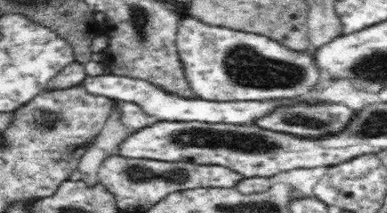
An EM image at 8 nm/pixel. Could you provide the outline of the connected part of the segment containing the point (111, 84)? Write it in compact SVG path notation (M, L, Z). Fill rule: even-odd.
M111 73L105 75L87 75L85 81L81 81L81 87L85 87L87 93L91 95L101 95L101 97L111 97L113 101L125 101L125 103L137 103L141 105L147 115L155 115L159 121L201 121L201 123L227 123L227 125L255 125L257 119L273 113L279 107L293 107L293 105L319 105L327 103L313 93L307 93L299 99L269 99L269 101L245 101L245 103L217 103L217 101L207 101L207 99L183 99L171 93L165 93L157 89L149 81L139 81L139 79L129 79L129 77L117 77Z

